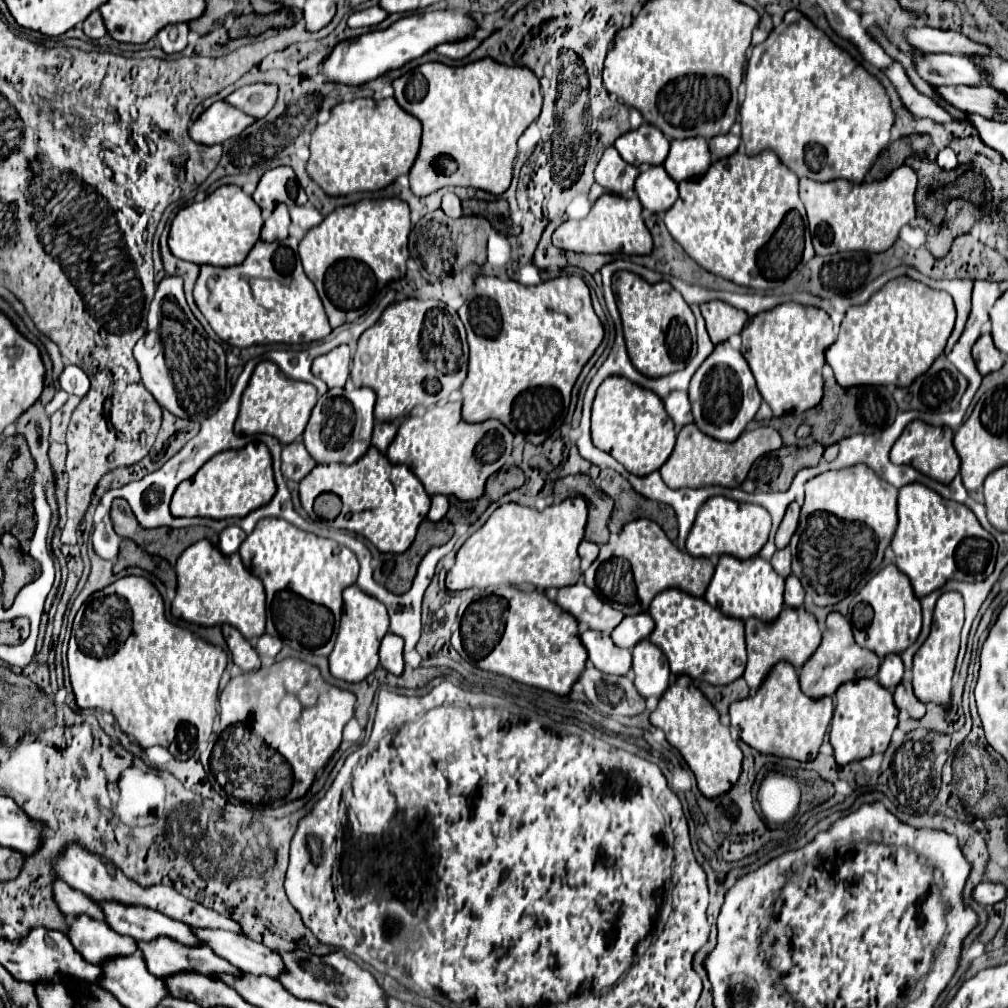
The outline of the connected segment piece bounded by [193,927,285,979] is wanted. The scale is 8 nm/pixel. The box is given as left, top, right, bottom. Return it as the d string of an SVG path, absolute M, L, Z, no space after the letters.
M193 927L193 931L197 931L197 937L201 939L201 943L205 943L205 947L213 949L217 955L221 955L221 959L229 959L229 963L233 963L237 969L247 971L247 973L257 973L257 975L269 975L273 979L279 977L279 973L285 971L281 957L275 955L275 951L267 949L261 943L255 943L251 939L247 939L245 935L233 935L231 931L221 931L221 929L199 929Z

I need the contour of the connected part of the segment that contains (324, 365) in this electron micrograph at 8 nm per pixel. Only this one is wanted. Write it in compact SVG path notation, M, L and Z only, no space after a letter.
M341 345L313 361L313 375L327 383L327 387L343 387L349 379L349 347Z

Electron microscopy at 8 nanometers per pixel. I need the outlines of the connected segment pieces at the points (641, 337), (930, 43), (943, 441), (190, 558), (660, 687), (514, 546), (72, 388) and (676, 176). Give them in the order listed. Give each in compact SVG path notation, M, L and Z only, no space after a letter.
M617 271L613 275L613 293L617 297L617 307L619 307L619 313L623 319L625 343L627 343L627 351L629 351L629 359L631 359L633 367L651 379L683 369L695 347L695 317L693 317L689 305L683 301L683 297L667 281L651 285L631 271Z
M909 27L905 29L905 39L923 53L953 53L953 55L993 55L985 45L973 43L957 31L941 31L933 27Z
M913 421L905 427L891 449L891 461L895 465L911 465L939 483L951 483L951 479L959 473L959 455L953 447L953 431L949 427L933 427L923 421Z
M207 539L187 547L177 565L177 595L171 603L171 615L187 623L213 627L229 623L241 631L245 639L261 637L265 633L265 591L263 583L245 569L241 557L221 555L221 551Z
M643 639L633 647L633 673L637 691L647 697L661 697L669 687L669 663L659 647Z
M569 497L543 511L505 503L491 513L487 523L475 531L457 551L455 565L447 573L445 585L451 591L479 587L483 596L489 585L501 583L529 583L537 589L567 587L579 581L579 555L577 547L583 539L587 523L587 503L583 497Z
M67 365L61 375L59 375L59 385L63 391L67 391L69 395L77 395L83 397L89 391L89 377L85 375L85 371L81 367L75 365Z
M691 137L671 143L671 151L663 163L675 183L705 175L711 165L711 153L703 137Z

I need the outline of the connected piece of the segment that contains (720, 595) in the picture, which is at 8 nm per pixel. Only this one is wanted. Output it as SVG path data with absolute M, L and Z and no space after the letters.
M721 555L715 567L715 575L707 587L705 601L711 607L717 607L727 617L735 617L741 621L755 617L765 623L771 623L777 619L777 615L783 609L783 587L785 587L785 579L781 579L773 571L771 563L761 559L759 555L747 561L739 561L731 555Z

